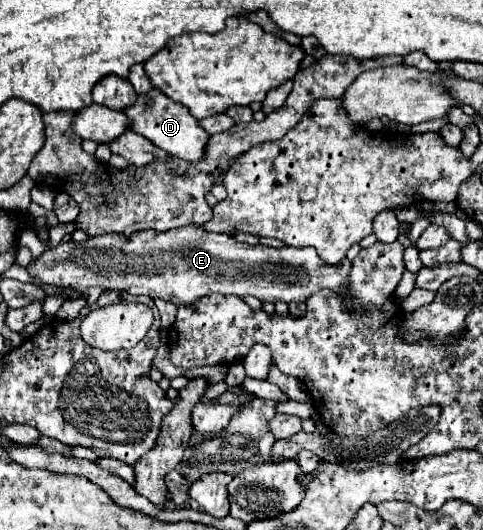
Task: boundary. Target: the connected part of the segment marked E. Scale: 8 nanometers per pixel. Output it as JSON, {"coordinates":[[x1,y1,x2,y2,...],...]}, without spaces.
{"coordinates":[[185,226,175,228,169,232,157,232,157,230,143,230,129,236,123,234,107,234,97,238,87,238,85,242,61,242,59,246,45,250,41,256,33,258,25,270,33,280,39,280,43,284,53,284,59,288,77,290,87,298,87,304,95,304,97,298,105,290,119,290,129,294,145,294,149,298,163,298,173,302,175,306,189,306,191,302,197,302,203,296,209,294,237,294,237,296,255,296,261,302,307,302,307,298,319,290,333,290,335,294,341,294,341,302,345,310,353,310,349,292,349,268,351,262,343,258,337,264,325,264,315,248,271,248,263,244,243,244,237,242,229,234,217,234,201,230,199,226]]}

